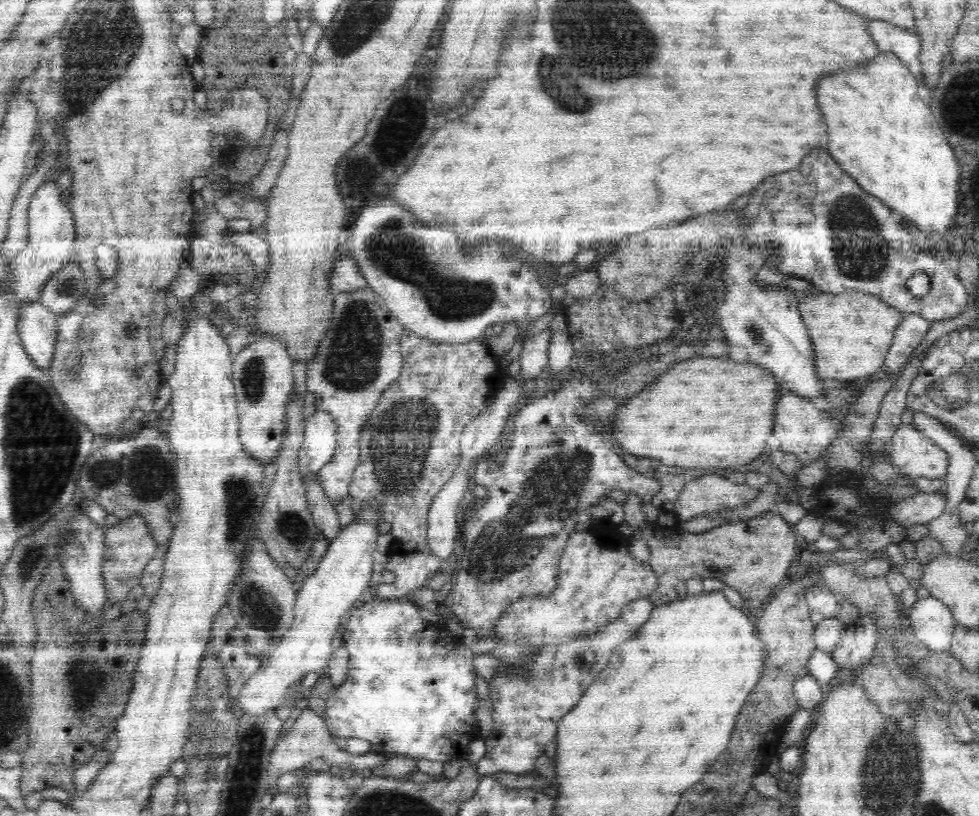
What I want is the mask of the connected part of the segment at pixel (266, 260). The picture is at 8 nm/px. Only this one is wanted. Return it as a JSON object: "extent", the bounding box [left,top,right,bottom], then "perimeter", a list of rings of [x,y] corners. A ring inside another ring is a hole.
{"extent":[222,228,270,274],"perimeter":[[[224,228],[222,233],[224,244],[230,243],[242,248],[259,268],[261,274],[266,273],[268,266],[270,266],[270,255],[268,255],[269,247],[267,241],[261,232],[251,229],[247,232],[231,233],[229,235],[227,228]]]}

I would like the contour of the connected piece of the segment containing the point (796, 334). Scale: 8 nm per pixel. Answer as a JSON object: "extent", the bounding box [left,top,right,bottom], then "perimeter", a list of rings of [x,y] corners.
{"extent":[714,241,824,400],"perimeter":[[[725,241],[727,250],[722,252],[725,263],[725,270],[722,273],[720,283],[722,294],[726,294],[725,299],[714,310],[718,326],[723,330],[724,338],[730,345],[742,346],[748,350],[748,360],[760,365],[763,369],[769,370],[778,381],[778,384],[786,390],[793,392],[796,396],[801,396],[808,400],[824,396],[824,384],[822,379],[816,375],[814,367],[814,349],[810,341],[810,333],[806,330],[806,325],[802,321],[799,310],[797,295],[785,287],[765,287],[756,282],[755,274],[768,263],[768,250],[756,250],[749,247],[742,241]]]}

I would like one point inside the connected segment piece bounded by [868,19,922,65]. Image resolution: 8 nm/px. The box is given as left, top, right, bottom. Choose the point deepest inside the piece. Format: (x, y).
(905, 44)

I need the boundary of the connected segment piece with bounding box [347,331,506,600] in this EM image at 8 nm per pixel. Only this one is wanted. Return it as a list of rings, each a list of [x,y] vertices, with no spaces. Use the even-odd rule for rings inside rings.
[[[406,331],[400,339],[403,367],[399,379],[384,392],[372,411],[370,418],[362,425],[360,435],[360,462],[353,474],[353,482],[348,489],[347,501],[359,509],[370,502],[381,504],[381,519],[391,524],[393,543],[389,548],[389,561],[383,570],[394,572],[394,582],[380,582],[374,588],[374,596],[379,600],[403,600],[409,592],[427,586],[427,581],[438,573],[442,561],[432,554],[427,534],[427,514],[438,491],[448,482],[459,465],[460,436],[466,425],[488,407],[505,382],[498,356],[492,355],[486,342],[476,339],[460,344],[434,342]]]

